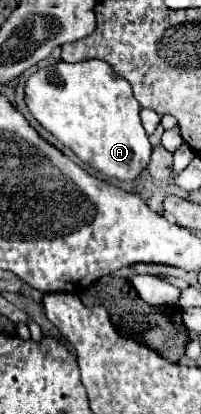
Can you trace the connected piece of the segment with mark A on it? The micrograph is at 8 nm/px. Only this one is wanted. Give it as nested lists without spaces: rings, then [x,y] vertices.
[[[98,59],[80,63],[58,61],[54,65],[40,67],[26,81],[26,105],[34,115],[34,119],[44,129],[48,129],[60,143],[64,143],[76,157],[80,157],[80,161],[88,163],[90,167],[108,177],[120,181],[132,181],[150,163],[152,145],[140,123],[140,105],[132,95],[132,87],[124,77],[116,75],[114,69],[104,61]]]

